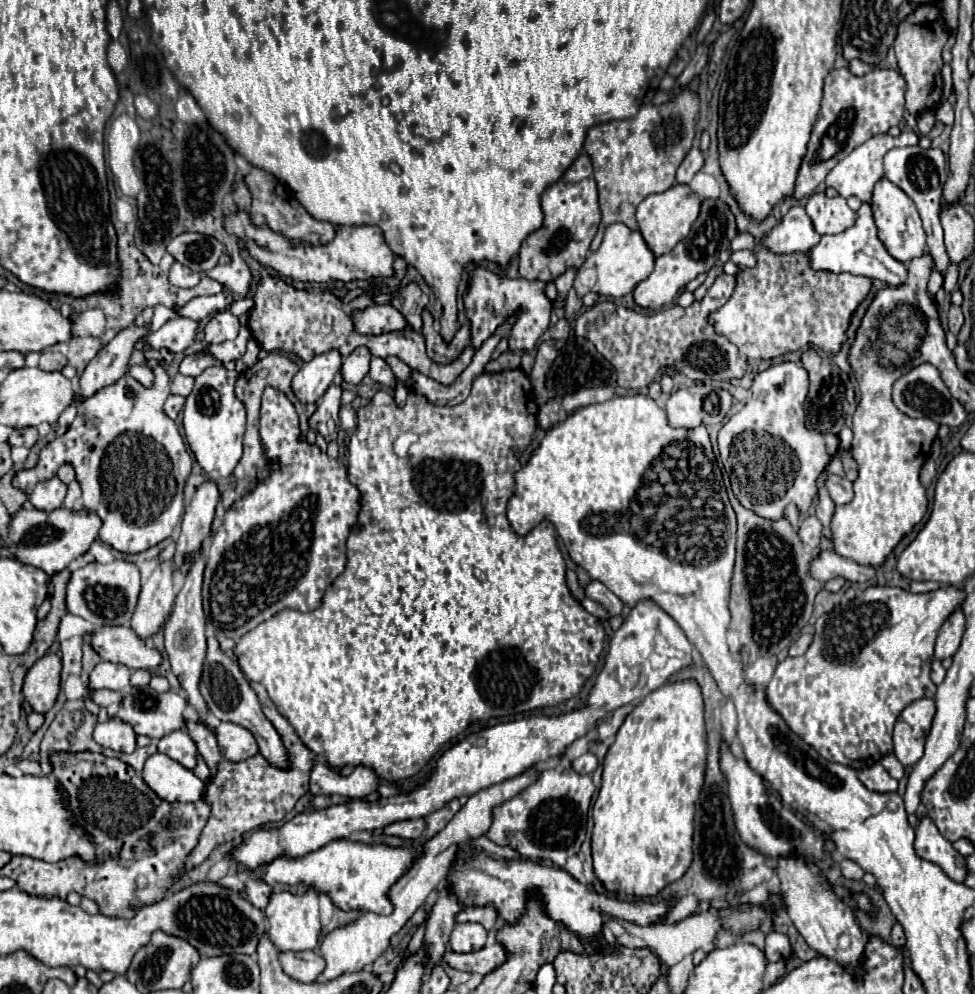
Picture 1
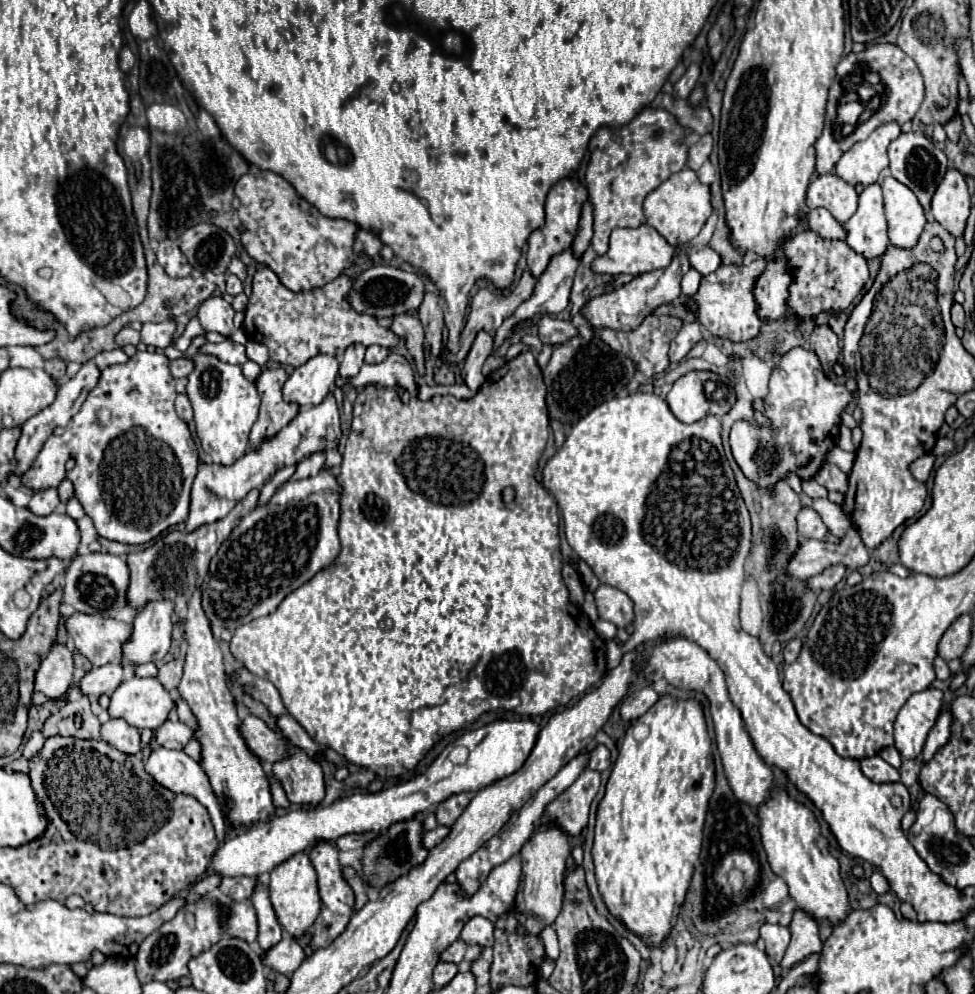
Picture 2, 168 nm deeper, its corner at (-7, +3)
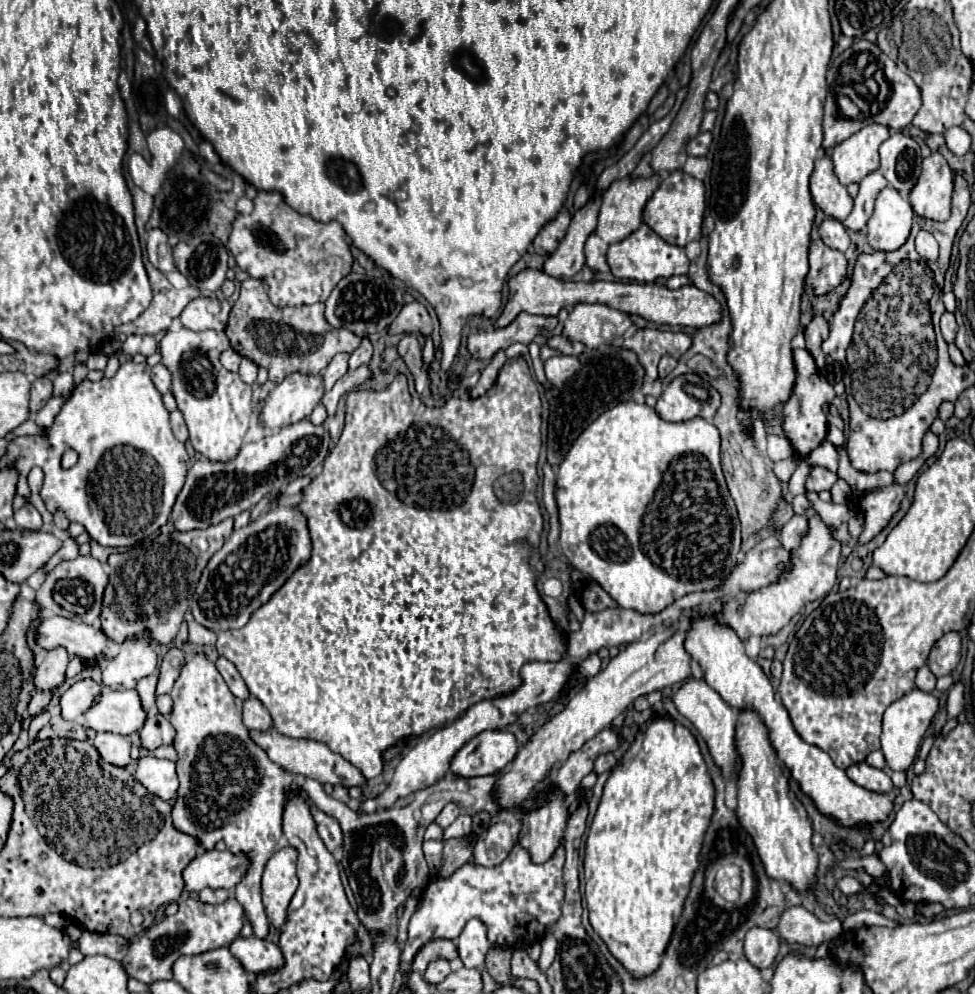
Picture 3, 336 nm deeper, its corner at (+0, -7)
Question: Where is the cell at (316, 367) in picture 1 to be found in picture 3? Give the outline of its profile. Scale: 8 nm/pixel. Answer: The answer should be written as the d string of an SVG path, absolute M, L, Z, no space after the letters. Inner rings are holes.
M292 373L264 401L260 425L274 429L306 419L324 395L324 379L320 375Z

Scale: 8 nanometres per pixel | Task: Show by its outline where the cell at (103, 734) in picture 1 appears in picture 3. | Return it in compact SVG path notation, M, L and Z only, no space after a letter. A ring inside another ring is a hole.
M98 733L94 739L94 747L98 749L100 757L112 765L126 767L130 759L130 737L114 735L114 733Z

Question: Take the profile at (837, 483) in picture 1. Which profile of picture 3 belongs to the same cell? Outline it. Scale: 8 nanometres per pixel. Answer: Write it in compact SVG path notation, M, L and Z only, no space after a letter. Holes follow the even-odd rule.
M814 467L812 473L808 475L806 489L808 489L808 491L816 491L816 493L820 493L820 491L830 491L830 487L836 483L836 479L838 479L836 473L832 473L832 471L824 469L824 467Z

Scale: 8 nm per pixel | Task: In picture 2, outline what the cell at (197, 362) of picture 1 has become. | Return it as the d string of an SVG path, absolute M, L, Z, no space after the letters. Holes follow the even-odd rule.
M181 357L181 359L175 359L175 361L169 361L169 371L175 379L181 379L181 377L187 377L193 371L193 363Z

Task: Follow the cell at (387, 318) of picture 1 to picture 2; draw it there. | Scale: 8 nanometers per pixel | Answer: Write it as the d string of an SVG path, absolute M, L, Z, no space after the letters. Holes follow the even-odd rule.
M397 315L393 317L391 331L401 337L405 343L409 343L409 353L415 359L419 375L425 375L425 365L423 365L423 327L417 317L411 315Z

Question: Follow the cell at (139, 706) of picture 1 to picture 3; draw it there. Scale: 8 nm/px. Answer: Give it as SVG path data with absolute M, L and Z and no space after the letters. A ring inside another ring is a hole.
M104 687L98 703L86 711L86 727L92 727L94 731L132 735L142 729L146 715L148 713L142 707L136 689L112 691Z

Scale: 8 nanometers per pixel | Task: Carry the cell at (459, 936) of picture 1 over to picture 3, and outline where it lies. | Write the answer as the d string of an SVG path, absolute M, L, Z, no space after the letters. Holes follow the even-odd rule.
M470 919L462 929L460 937L456 939L456 947L464 967L468 969L484 967L484 957L486 957L486 951L490 949L484 923L478 919Z

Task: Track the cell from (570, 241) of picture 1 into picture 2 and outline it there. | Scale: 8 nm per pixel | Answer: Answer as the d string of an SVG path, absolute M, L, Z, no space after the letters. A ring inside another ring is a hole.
M561 179L547 195L547 203L545 203L545 215L547 221L543 227L539 227L537 231L531 233L529 237L529 251L527 251L527 263L529 269L535 277L539 277L545 267L549 265L549 259L557 253L561 253L563 249L573 245L573 239L577 235L577 223L579 223L579 213L581 213L581 205L583 201L587 201L587 189L577 181L577 179Z

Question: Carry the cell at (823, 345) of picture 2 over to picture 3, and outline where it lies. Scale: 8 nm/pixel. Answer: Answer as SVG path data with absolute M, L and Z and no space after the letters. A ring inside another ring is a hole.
M814 317L810 321L810 325L804 329L804 337L806 337L806 349L812 353L816 367L822 369L826 365L826 355L822 353L820 345L822 341L828 337L828 323L824 317Z

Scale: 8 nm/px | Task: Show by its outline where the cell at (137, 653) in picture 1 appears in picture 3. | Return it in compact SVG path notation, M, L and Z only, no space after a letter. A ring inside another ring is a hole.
M52 617L40 623L36 641L44 649L64 647L70 655L76 655L86 667L92 667L96 665L96 657L104 655L110 639L98 627L66 617Z

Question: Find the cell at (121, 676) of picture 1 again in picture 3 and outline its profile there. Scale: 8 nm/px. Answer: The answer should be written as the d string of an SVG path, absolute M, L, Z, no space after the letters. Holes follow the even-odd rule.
M80 679L76 681L62 697L60 697L60 707L62 707L62 717L64 719L76 719L82 715L98 697L100 685L92 679Z

